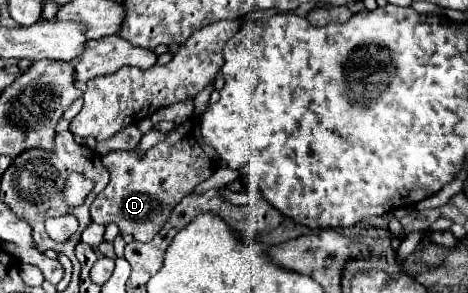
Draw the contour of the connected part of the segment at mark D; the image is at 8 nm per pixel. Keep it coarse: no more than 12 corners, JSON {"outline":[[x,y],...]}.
{"outline":[[194,115],[112,173],[92,223],[148,243],[218,169]]}

